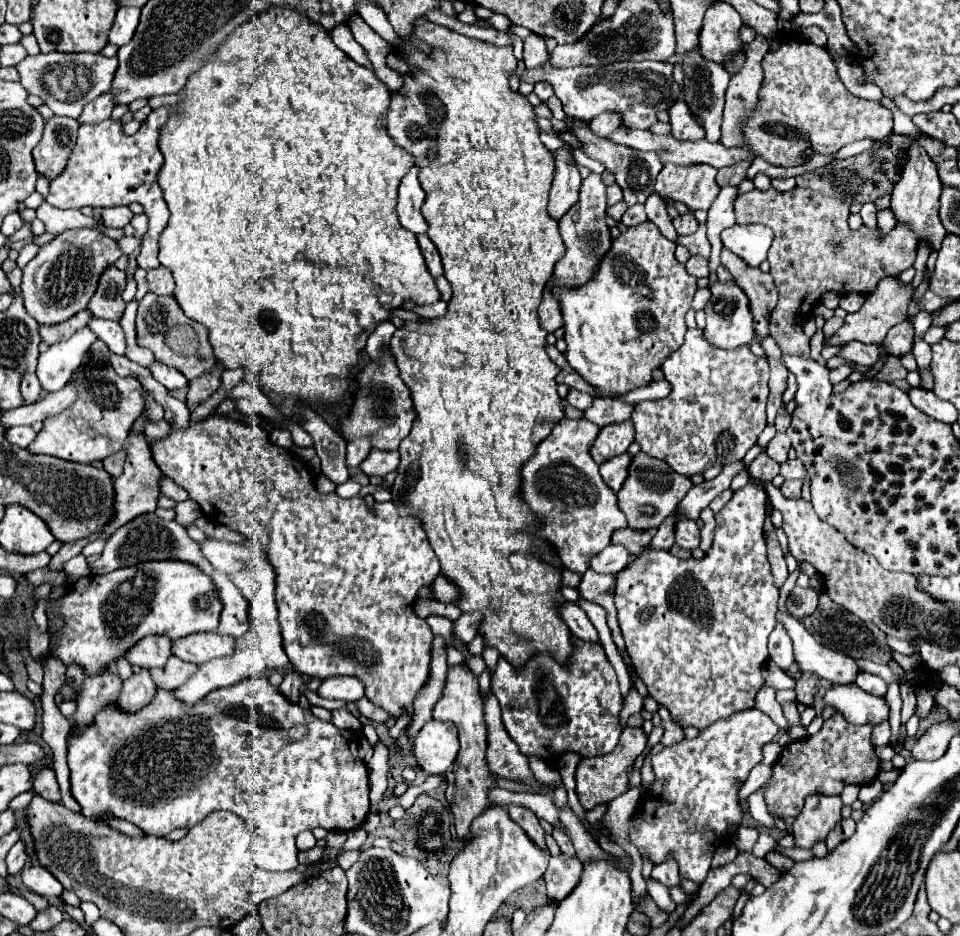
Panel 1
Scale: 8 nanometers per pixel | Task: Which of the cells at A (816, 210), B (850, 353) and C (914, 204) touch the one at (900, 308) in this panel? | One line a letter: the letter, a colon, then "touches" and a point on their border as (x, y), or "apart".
A: touches (879, 280)
B: touches (862, 342)
C: apart

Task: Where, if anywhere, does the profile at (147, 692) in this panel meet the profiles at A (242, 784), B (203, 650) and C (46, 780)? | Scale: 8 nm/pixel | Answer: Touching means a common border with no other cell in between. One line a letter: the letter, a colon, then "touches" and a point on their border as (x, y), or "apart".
A: touches (138, 709)
B: apart
C: apart

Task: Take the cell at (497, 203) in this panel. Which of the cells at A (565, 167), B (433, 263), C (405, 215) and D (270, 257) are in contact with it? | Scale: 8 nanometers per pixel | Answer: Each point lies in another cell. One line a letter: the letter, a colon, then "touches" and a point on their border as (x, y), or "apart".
A: touches (549, 192)
B: touches (437, 251)
C: touches (424, 198)
D: touches (392, 137)

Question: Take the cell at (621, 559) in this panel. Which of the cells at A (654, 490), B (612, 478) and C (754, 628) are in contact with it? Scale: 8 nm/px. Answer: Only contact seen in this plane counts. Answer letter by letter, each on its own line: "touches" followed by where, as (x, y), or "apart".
A: apart
B: apart
C: touches (624, 567)

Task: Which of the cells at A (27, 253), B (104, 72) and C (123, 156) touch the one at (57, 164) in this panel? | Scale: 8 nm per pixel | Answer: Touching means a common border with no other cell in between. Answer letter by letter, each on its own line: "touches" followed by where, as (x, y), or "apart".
A: apart
B: touches (65, 115)
C: touches (69, 154)

